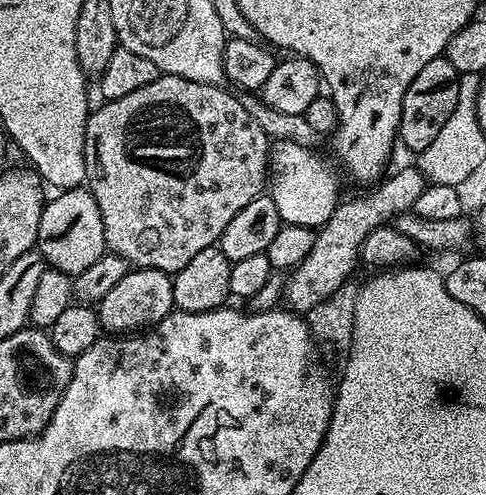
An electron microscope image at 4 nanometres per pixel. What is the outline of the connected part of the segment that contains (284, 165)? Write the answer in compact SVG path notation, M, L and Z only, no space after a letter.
M279 141L269 151L269 194L283 223L318 229L341 202L339 183L327 163L310 146Z

